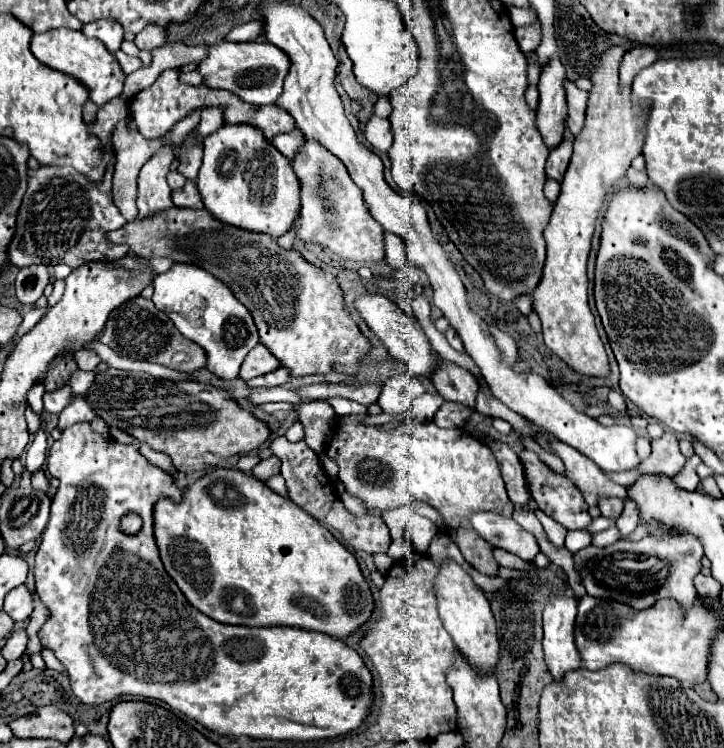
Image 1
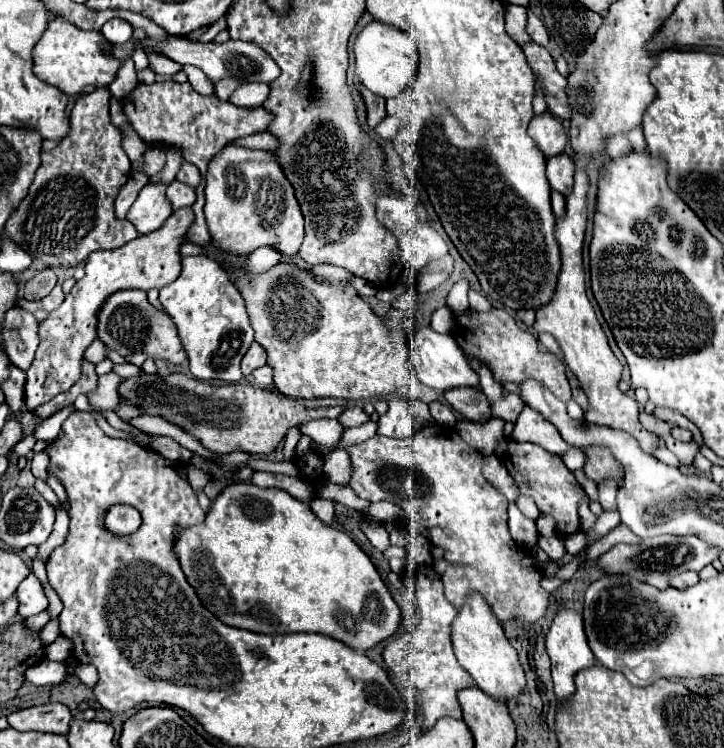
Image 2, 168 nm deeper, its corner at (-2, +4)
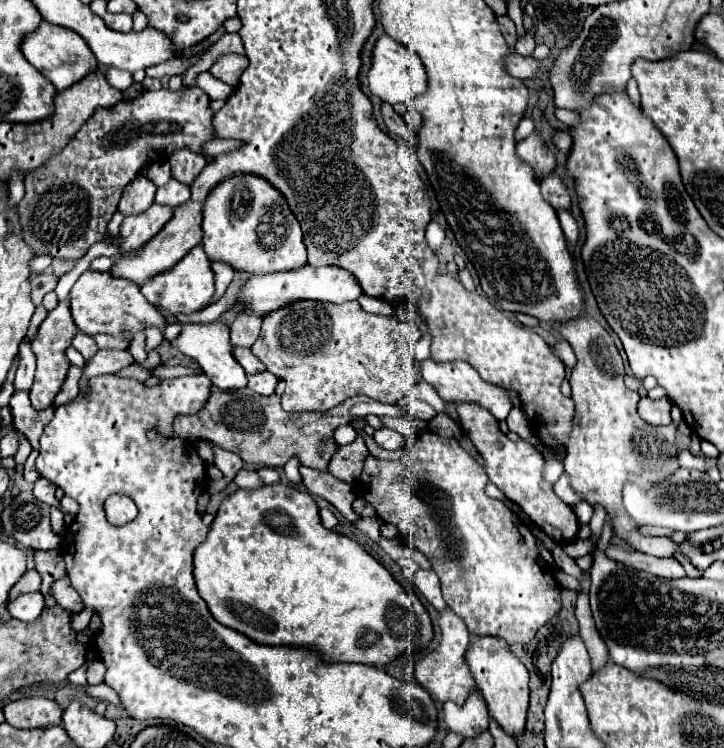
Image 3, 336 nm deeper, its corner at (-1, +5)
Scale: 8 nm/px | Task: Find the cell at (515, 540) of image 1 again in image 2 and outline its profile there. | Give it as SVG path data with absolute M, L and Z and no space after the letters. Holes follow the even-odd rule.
M537 537L537 547L541 547L553 561L561 559L565 553L565 547L561 545L561 541L557 537Z

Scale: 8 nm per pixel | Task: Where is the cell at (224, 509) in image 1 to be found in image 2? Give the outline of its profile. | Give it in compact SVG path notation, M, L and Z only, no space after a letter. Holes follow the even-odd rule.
M231 483L227 485L213 501L211 507L203 519L203 523L193 525L193 527L185 527L185 529L177 529L175 531L175 541L173 541L173 553L177 555L179 563L181 563L181 571L187 577L187 583L197 591L197 597L201 599L201 603L223 623L231 625L231 627L239 627L239 629L247 629L247 631L255 631L255 633L267 633L267 635L277 635L277 633L321 633L321 635L329 635L333 639L343 641L345 645L349 645L351 649L357 651L367 651L373 645L377 645L379 641L387 639L389 635L393 635L399 627L401 627L401 609L399 605L393 601L393 597L389 595L385 583L381 581L377 569L373 567L371 559L351 541L349 535L345 535L343 531L333 529L331 525L321 523L313 511L309 509L307 503L301 503L297 499L293 499L289 493L281 491L281 489L261 489L253 483Z

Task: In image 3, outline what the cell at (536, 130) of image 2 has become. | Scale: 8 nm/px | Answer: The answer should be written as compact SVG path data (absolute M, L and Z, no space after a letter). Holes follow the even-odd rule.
M532 134L526 140L518 142L516 144L516 156L520 160L528 162L528 166L532 166L534 176L538 180L540 178L546 178L548 174L552 174L552 170L556 166L554 154L546 148L546 142L538 134Z

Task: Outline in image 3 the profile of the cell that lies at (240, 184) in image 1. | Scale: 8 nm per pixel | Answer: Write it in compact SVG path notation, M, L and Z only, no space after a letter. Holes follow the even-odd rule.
M240 174L218 184L204 204L202 246L210 262L226 262L234 270L250 274L288 272L306 266L302 230L284 196L266 180Z

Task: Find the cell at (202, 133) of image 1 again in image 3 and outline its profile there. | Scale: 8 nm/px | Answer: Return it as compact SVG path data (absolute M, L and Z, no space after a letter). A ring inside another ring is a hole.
M138 176L126 190L124 196L118 204L118 210L124 216L132 216L132 214L140 214L144 210L148 210L148 206L154 204L154 194L156 194L156 186L152 182L148 182L144 176Z

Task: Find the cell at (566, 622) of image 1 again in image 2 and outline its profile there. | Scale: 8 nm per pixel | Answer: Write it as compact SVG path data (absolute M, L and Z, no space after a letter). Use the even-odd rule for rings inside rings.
M573 609L557 611L557 615L553 617L553 623L549 627L545 645L547 645L547 655L551 657L551 673L553 673L553 683L555 683L555 695L557 695L557 699L567 699L575 693L575 683L573 683L575 673L595 665L595 657L587 645L587 637L583 631L581 615Z

